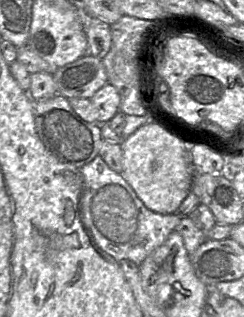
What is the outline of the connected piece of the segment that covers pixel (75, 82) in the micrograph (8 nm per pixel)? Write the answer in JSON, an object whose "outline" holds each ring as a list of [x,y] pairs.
{"outline":[[[90,54],[57,69],[53,78],[57,94],[67,99],[90,99],[108,82],[103,62]]]}

